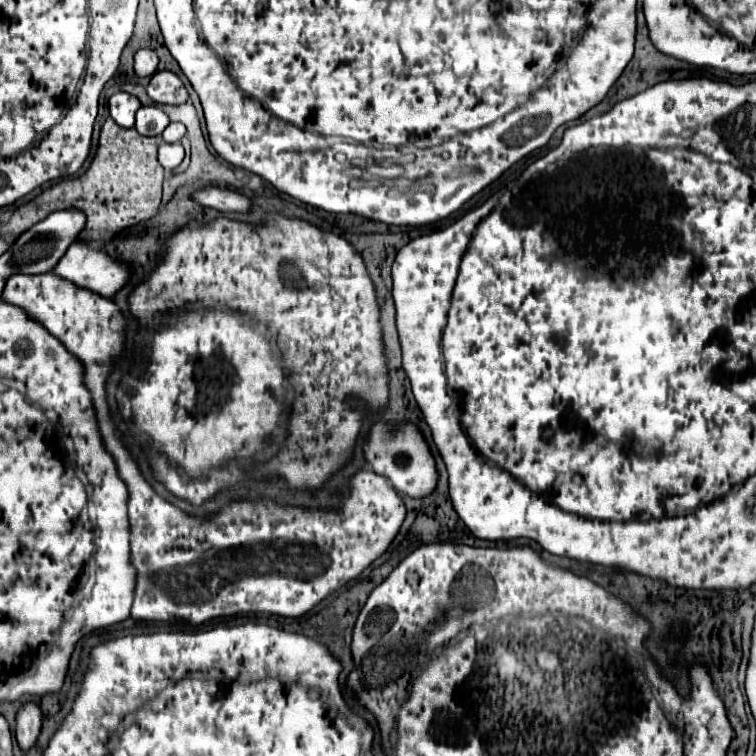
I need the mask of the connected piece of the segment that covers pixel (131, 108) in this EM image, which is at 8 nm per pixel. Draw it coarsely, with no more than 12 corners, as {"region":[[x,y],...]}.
{"region":[[130,93],[110,97],[110,115],[122,127],[134,127],[140,109]]}

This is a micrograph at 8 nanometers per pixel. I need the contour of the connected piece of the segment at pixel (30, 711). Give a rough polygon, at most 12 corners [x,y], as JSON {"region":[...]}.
{"region":[[24,703],[16,717],[22,751],[36,743],[42,725],[40,707]]}

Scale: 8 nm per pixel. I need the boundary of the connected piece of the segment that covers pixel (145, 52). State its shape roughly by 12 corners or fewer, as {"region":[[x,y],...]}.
{"region":[[150,49],[134,55],[134,71],[138,77],[156,73],[158,55]]}

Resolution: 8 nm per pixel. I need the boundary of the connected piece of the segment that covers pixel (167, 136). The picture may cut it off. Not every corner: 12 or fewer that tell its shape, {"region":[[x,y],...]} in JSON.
{"region":[[170,123],[162,137],[166,143],[178,143],[186,135],[182,123]]}

